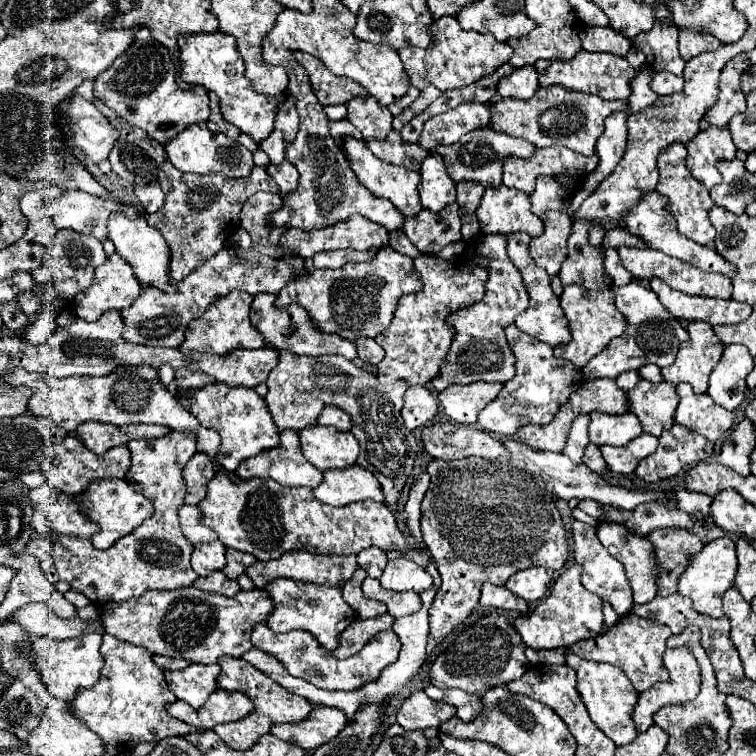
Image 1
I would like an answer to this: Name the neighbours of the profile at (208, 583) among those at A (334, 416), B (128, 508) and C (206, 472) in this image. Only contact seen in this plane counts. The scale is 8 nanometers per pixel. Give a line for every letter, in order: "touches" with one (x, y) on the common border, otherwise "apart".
A: apart
B: apart
C: apart

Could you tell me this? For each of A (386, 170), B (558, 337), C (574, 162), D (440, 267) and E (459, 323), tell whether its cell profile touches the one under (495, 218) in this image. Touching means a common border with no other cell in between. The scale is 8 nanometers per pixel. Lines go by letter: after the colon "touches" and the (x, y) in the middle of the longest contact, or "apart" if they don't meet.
A: apart
B: touches (520, 231)
C: touches (515, 188)
D: apart
E: touches (494, 233)

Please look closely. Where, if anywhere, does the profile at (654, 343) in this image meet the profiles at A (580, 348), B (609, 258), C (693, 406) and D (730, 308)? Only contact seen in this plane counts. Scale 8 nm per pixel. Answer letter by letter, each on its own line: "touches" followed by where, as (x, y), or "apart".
A: touches (611, 338)
B: touches (623, 284)
C: apart
D: touches (662, 303)

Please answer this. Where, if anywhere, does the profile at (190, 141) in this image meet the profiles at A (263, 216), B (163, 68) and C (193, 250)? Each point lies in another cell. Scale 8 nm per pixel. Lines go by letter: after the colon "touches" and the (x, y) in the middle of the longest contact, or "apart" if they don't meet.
A: apart
B: touches (183, 130)
C: touches (208, 174)

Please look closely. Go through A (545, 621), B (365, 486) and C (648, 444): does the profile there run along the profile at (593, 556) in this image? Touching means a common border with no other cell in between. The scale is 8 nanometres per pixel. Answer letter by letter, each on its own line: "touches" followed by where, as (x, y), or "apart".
A: touches (583, 585)
B: apart
C: apart

